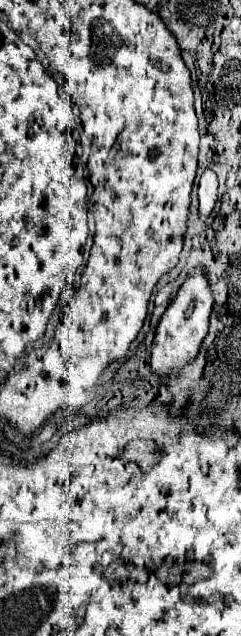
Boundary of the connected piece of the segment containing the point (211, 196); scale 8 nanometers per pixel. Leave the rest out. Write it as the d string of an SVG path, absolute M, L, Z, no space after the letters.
M207 169L199 181L199 217L201 217L201 221L207 221L207 217L215 209L215 203L217 203L217 175Z

